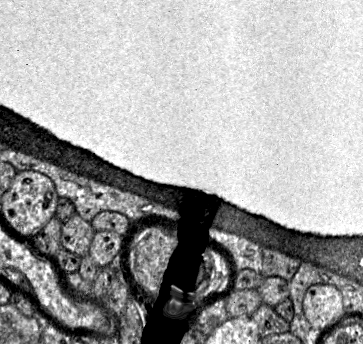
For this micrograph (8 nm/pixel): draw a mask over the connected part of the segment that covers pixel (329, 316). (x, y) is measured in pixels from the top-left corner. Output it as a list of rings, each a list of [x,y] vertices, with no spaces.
[[[332,285],[310,286],[303,297],[303,312],[315,328],[322,328],[341,319],[347,310],[343,308],[340,291]]]

